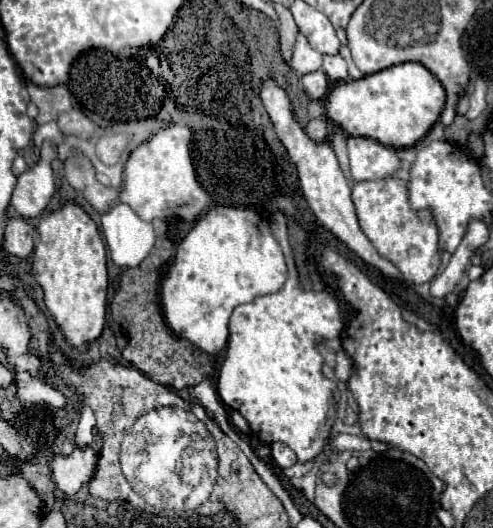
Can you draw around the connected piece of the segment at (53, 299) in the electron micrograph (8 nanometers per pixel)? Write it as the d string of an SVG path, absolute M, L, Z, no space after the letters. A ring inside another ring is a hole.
M73 200L61 204L59 210L51 214L43 214L37 226L39 232L39 242L33 250L33 276L41 284L45 292L45 304L55 318L55 322L61 326L65 332L65 338L85 350L87 342L95 340L105 324L107 310L107 287L108 287L108 270L107 270L107 252L101 234L97 230L97 224L91 220L91 216Z

